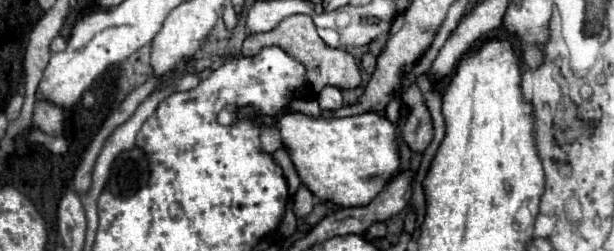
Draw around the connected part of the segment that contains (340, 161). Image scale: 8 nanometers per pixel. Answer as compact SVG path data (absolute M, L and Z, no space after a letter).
M284 108L284 112L278 116L254 114L252 118L258 128L276 128L280 132L282 146L288 150L296 174L300 176L302 184L320 200L332 200L342 208L366 206L390 182L390 176L398 172L400 156L394 140L394 126L376 114L314 118Z

